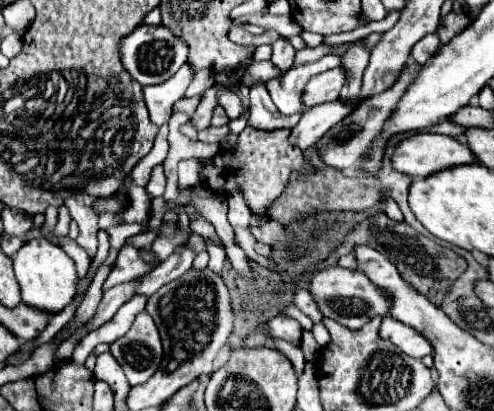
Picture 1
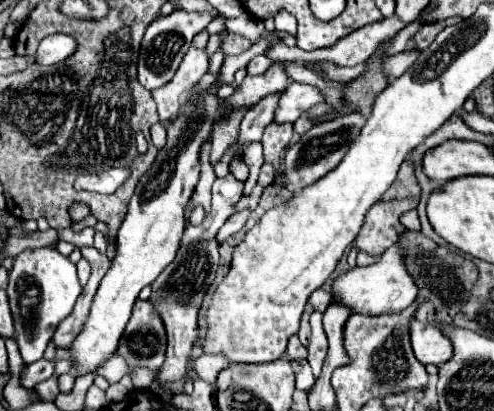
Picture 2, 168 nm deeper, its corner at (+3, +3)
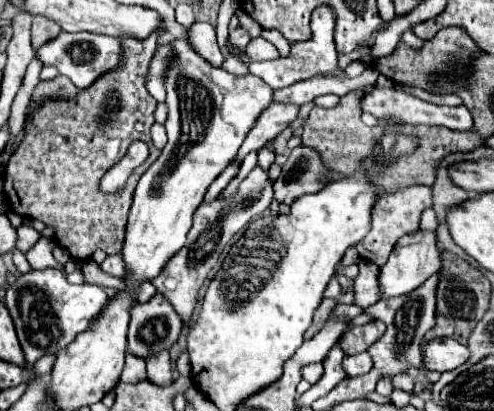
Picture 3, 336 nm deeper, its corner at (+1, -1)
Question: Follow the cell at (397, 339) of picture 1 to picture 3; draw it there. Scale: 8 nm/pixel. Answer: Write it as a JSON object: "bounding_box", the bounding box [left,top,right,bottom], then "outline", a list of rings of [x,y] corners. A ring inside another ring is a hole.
{"bounding_box":[423,338,469,372],"outline":[[[437,338],[423,344],[423,364],[427,370],[447,372],[461,366],[469,358],[467,346],[451,338]]]}

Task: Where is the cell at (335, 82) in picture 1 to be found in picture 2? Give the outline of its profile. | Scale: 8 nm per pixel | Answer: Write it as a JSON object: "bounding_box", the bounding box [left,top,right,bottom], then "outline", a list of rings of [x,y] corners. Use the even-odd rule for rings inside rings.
{"bounding_box":[273,84,323,124],"outline":[[[289,84],[287,90],[281,94],[279,104],[275,108],[273,122],[277,124],[293,124],[301,114],[305,114],[311,106],[321,104],[323,96],[319,94],[317,88],[307,86],[307,84]]]}

